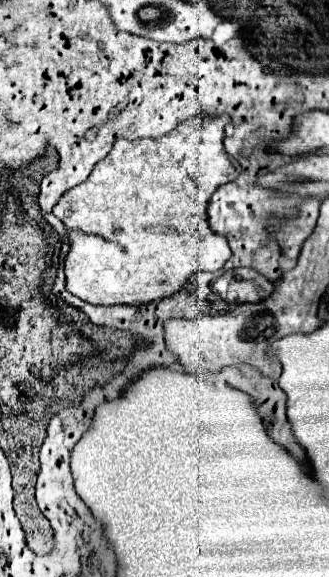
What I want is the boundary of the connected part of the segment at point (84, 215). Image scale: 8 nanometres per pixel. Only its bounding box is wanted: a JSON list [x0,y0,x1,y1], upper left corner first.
[53,115,239,305]

